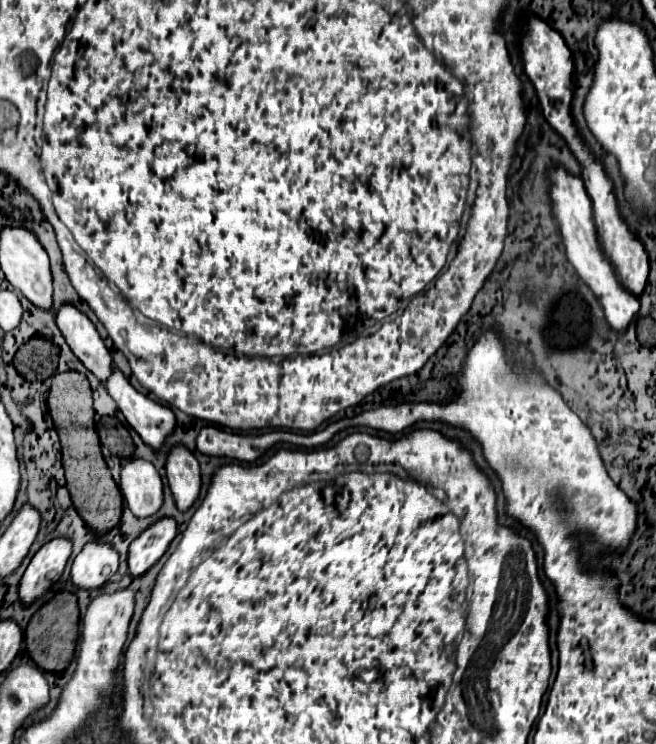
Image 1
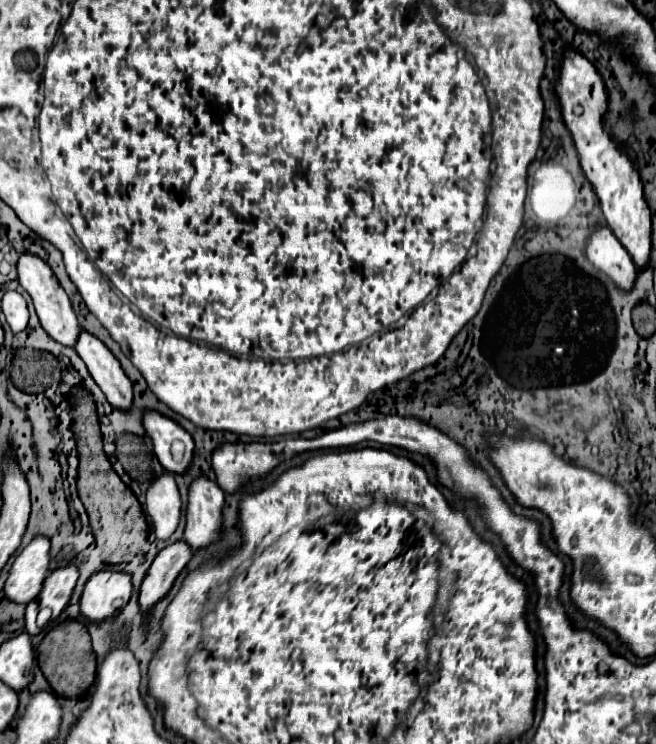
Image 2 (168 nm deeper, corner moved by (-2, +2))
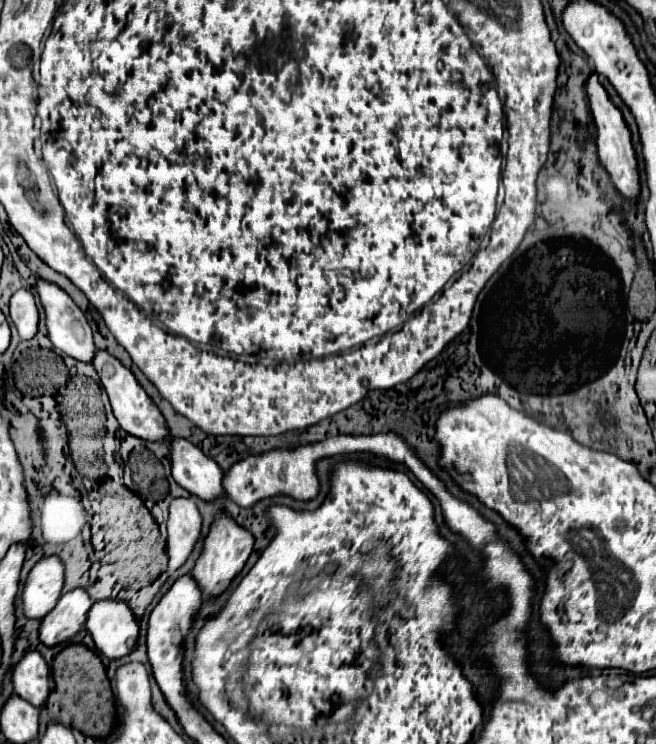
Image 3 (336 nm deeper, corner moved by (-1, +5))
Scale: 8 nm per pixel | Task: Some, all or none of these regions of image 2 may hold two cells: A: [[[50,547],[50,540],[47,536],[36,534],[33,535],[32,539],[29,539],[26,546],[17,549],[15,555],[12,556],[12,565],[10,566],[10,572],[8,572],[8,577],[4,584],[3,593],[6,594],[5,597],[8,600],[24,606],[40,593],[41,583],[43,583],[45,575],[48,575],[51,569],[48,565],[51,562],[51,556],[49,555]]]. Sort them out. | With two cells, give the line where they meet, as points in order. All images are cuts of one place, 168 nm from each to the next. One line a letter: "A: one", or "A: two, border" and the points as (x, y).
A: one

